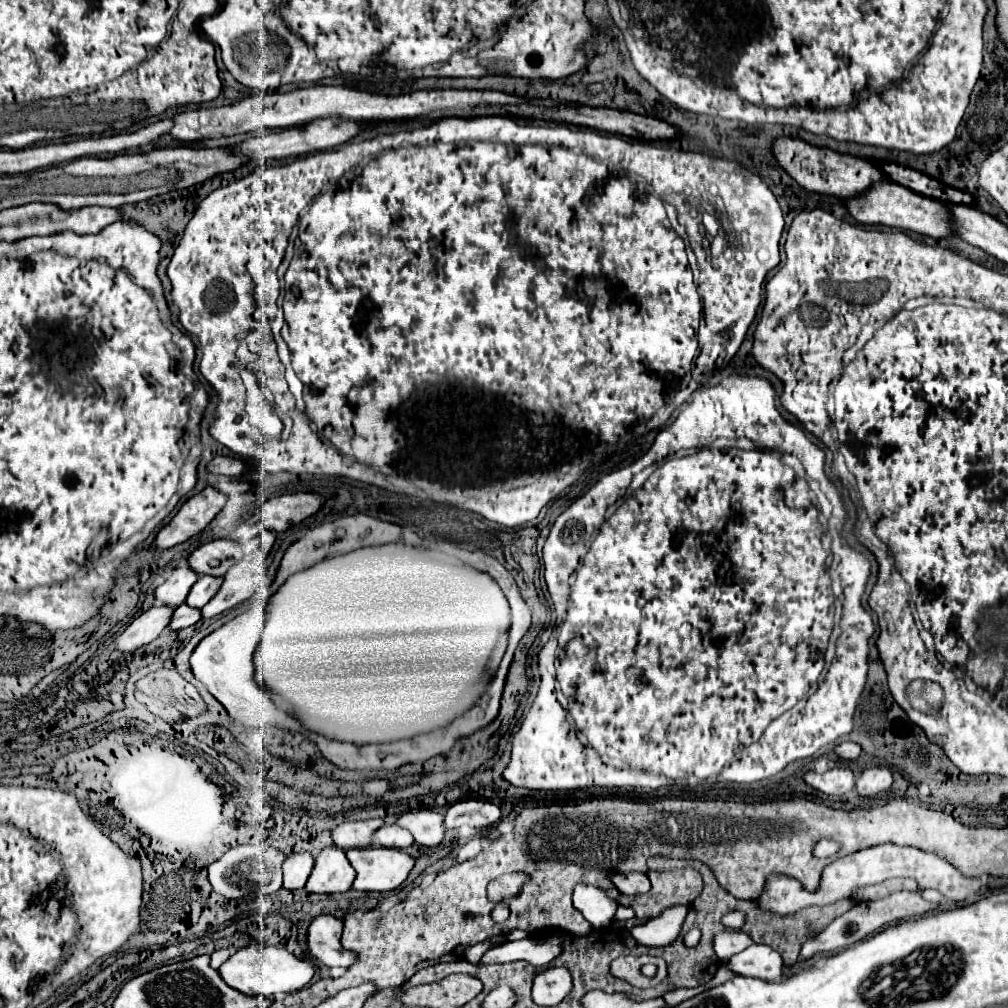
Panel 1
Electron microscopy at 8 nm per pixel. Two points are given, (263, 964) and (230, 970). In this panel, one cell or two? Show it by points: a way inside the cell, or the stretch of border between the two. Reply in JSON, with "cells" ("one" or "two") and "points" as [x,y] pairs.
{"cells":"one","points":[[247,968]]}

